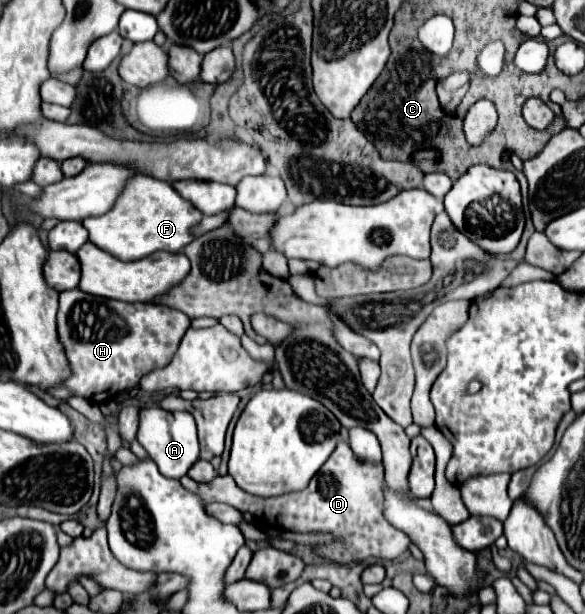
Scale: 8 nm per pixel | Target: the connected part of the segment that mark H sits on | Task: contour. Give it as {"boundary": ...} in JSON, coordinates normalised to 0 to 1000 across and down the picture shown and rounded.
{"boundary":[[[135,469],[104,476],[97,537],[125,599],[125,612],[111,619],[108,629],[162,658],[231,632],[241,612],[289,593],[323,534],[323,524],[326,521],[313,508],[279,495],[183,489],[145,479]]]}

